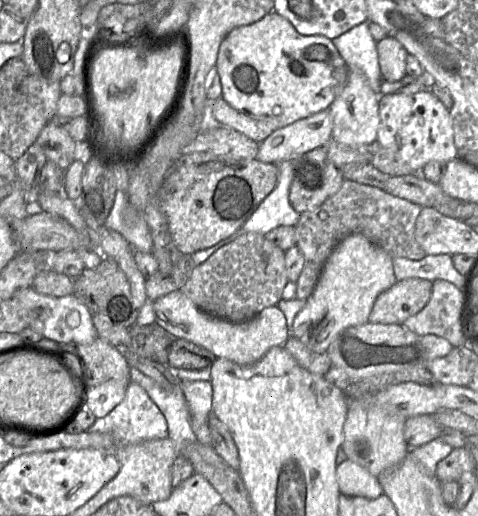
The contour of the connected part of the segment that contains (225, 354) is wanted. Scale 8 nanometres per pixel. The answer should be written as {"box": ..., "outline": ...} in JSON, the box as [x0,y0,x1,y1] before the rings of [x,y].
{"box":[153,290,290,365],"outline":[[[175,290],[155,300],[153,309],[155,323],[174,338],[193,342],[217,358],[225,358],[238,365],[256,363],[271,348],[284,346],[290,337],[285,315],[277,305],[263,309],[250,320],[232,323],[203,312],[181,290]]]}

